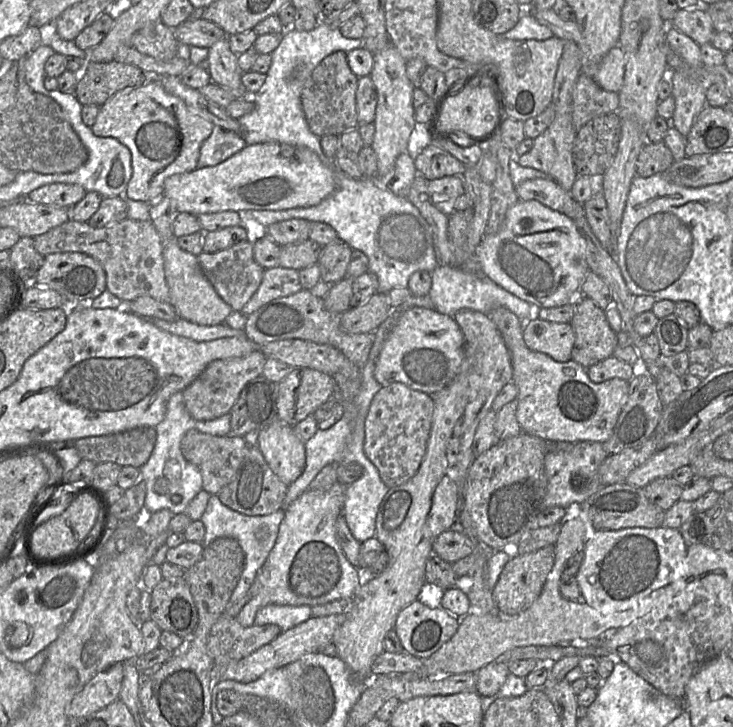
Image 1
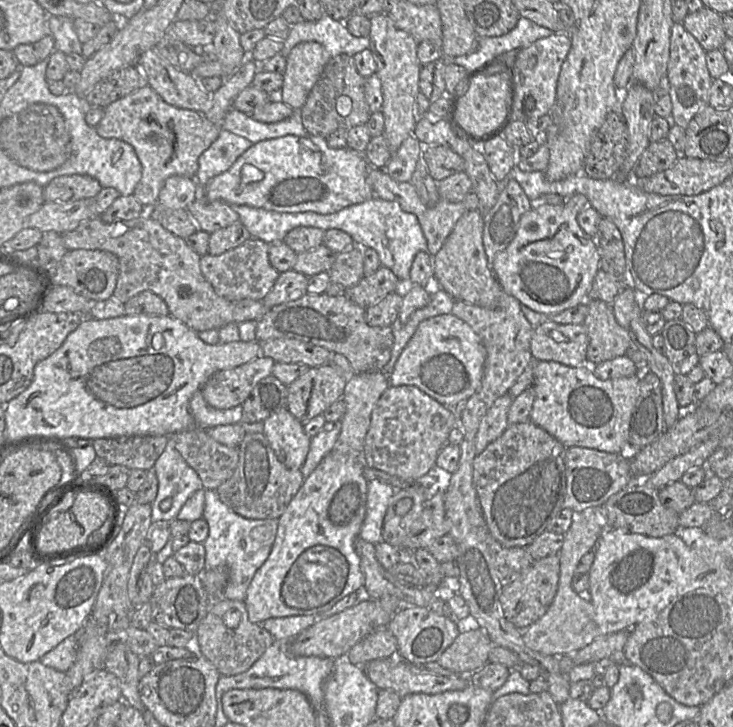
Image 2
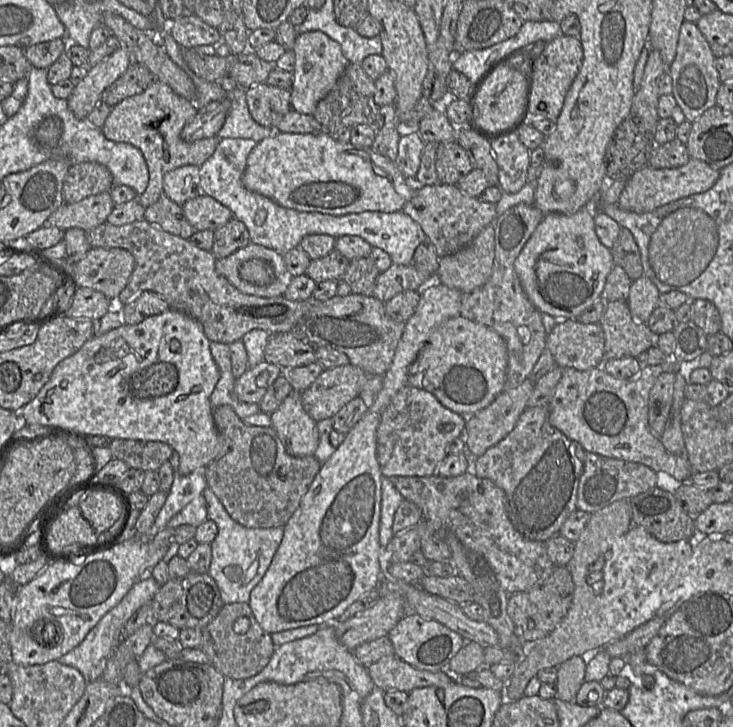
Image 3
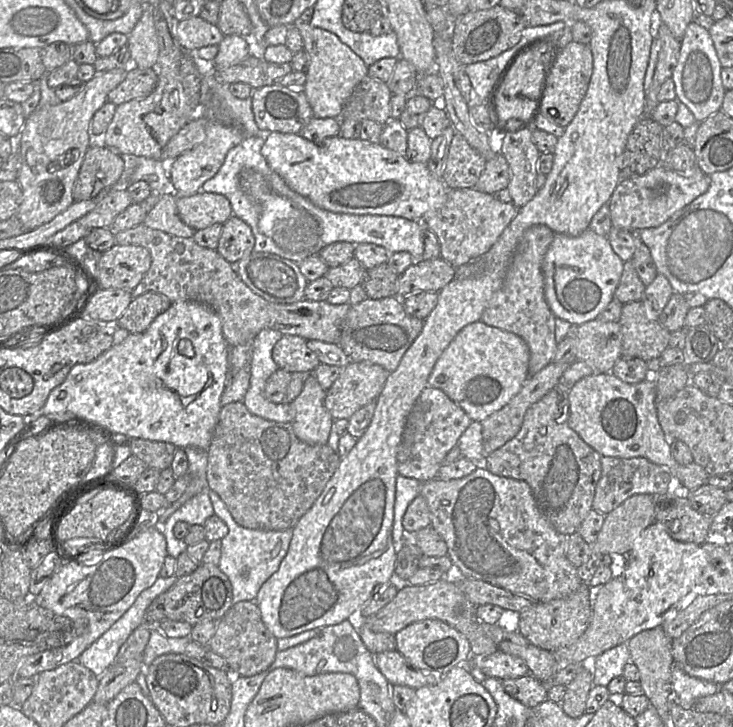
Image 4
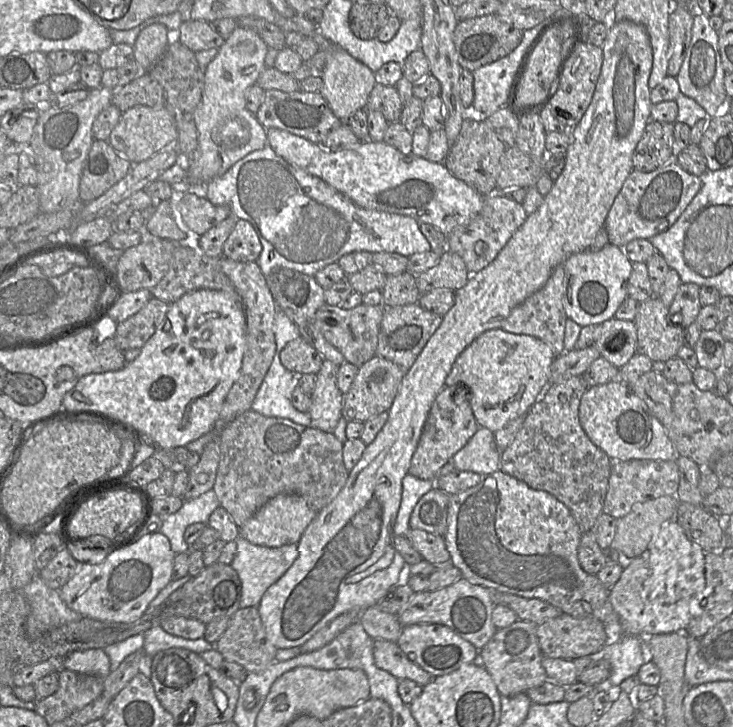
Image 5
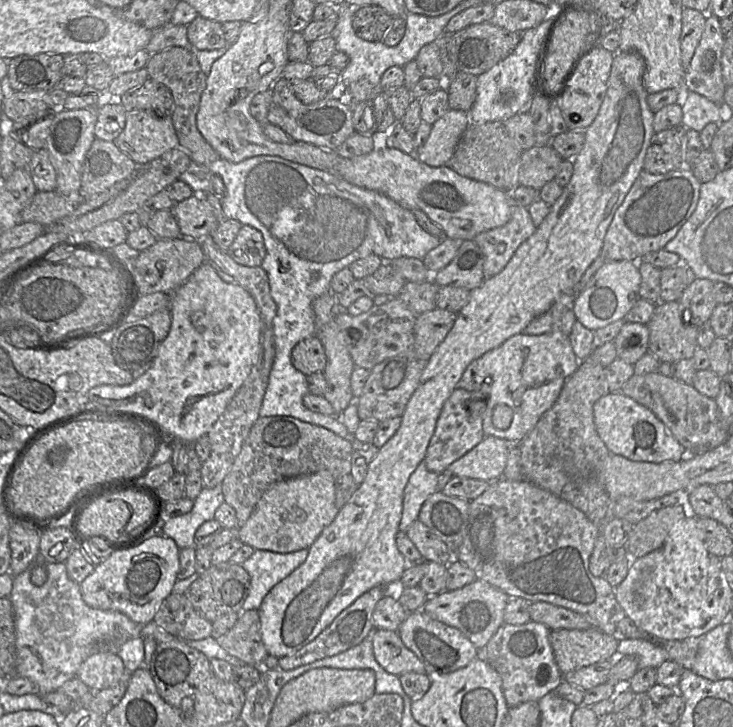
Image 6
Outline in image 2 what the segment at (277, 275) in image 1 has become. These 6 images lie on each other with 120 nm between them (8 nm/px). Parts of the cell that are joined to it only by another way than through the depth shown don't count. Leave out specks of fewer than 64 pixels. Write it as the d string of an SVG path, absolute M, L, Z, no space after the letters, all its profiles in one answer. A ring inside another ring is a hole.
M293 269L281 272L272 289L262 299L266 307L297 300L307 292L308 278Z

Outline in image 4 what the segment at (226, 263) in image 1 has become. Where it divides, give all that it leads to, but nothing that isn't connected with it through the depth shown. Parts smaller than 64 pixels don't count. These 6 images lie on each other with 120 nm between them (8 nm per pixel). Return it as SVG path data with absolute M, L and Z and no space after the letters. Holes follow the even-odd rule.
M252 251L234 264L241 280L256 294L269 302L291 304L305 299L308 280L301 273L298 265L288 259L267 252Z

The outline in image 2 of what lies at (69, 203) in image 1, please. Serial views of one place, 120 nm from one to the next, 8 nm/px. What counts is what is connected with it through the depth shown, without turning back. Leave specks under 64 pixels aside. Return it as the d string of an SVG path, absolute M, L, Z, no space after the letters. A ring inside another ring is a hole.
M65 175L50 181L43 188L45 202L67 202L94 198L102 187L87 175Z

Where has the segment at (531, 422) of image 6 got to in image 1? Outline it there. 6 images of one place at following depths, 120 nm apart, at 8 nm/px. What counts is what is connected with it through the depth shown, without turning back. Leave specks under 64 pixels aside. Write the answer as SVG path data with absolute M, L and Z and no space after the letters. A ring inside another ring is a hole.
M412 307L403 310L377 358L374 377L382 386L403 383L428 395L442 390L460 371L465 351L464 334L453 316L435 309Z

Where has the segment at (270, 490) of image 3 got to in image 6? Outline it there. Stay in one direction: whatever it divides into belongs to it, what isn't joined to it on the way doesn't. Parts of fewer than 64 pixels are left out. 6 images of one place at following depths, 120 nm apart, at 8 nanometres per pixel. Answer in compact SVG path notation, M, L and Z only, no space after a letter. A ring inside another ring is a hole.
M291 416L259 417L253 424L242 449L230 471L221 483L225 503L234 508L238 529L249 519L264 492L275 482L300 475L329 473L335 485L335 504L338 509L345 505L358 485L351 474L352 443L332 431Z

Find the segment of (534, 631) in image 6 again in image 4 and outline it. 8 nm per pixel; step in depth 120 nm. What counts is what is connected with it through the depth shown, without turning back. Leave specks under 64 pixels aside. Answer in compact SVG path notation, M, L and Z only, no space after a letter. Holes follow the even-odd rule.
M497 649L489 655L478 655L474 657L474 664L480 667L487 676L504 679L516 679L530 674L526 663L516 656L507 654Z

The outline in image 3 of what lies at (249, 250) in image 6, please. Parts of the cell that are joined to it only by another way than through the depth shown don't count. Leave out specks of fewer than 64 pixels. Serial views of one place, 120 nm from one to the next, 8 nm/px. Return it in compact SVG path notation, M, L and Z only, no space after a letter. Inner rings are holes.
M234 217L214 231L211 249L216 259L225 258L250 243L246 226Z

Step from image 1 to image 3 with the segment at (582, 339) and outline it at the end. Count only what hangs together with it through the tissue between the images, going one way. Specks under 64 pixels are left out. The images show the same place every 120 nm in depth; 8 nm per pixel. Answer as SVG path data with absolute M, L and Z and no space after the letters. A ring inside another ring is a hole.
M626 301L606 302L605 312L599 324L605 336L605 360L638 358L655 346L658 336L645 323L633 319Z

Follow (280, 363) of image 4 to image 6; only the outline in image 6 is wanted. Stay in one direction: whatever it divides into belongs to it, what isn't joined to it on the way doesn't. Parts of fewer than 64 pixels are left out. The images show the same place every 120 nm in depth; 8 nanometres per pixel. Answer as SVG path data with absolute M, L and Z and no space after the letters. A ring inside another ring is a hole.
M317 336L308 337L299 341L291 352L293 366L304 375L323 372L327 356L324 347Z

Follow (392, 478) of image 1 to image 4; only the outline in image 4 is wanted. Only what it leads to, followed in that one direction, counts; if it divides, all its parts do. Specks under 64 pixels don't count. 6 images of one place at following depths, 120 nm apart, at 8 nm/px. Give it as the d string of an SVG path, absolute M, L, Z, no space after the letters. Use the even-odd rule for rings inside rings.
M425 387L410 411L397 448L398 474L426 482L437 477L448 452L472 422L466 412L441 389Z

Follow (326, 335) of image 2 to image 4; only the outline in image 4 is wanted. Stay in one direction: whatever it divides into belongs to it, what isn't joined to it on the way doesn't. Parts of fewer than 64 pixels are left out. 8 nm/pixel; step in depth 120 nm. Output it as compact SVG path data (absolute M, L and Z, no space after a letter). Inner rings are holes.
M399 297L367 298L349 309L338 345L352 362L378 364L392 372L422 331L424 320L408 315Z

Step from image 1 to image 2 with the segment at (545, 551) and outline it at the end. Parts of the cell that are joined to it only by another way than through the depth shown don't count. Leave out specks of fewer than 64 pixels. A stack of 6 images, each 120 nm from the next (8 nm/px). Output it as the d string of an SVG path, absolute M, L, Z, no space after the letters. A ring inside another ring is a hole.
M558 555L535 560L519 578L503 585L500 602L505 618L520 630L539 620L553 602L558 589L560 561Z

